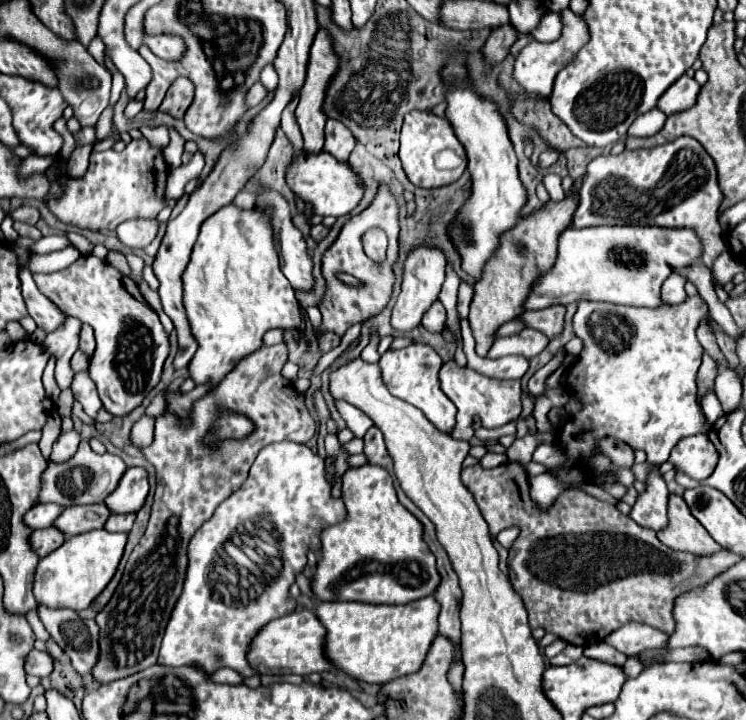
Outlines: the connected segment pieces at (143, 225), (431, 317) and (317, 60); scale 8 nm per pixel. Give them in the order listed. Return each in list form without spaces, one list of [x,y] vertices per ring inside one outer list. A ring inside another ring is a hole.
[[[133,219],[117,227],[117,237],[125,247],[143,249],[155,239],[157,227],[159,227],[157,219],[137,219],[137,221]]]
[[[439,299],[425,311],[421,325],[427,327],[429,331],[443,331],[443,327],[445,327],[445,307]]]
[[[321,27],[315,35],[313,45],[311,45],[307,79],[305,79],[305,85],[303,85],[303,91],[301,91],[299,105],[295,109],[297,123],[299,123],[303,139],[305,139],[305,153],[307,155],[317,155],[317,153],[323,151],[323,141],[325,141],[323,127],[325,127],[325,121],[327,121],[327,115],[323,111],[323,103],[325,103],[325,97],[327,97],[327,87],[331,85],[331,79],[337,75],[337,71],[339,71],[339,55],[333,49],[333,39],[331,39],[329,31]]]

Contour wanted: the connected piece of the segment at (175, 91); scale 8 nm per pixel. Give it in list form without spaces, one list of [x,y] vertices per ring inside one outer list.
[[[177,79],[169,87],[169,91],[167,91],[159,109],[167,111],[175,117],[183,117],[187,107],[191,105],[191,101],[193,101],[193,83],[189,79]]]

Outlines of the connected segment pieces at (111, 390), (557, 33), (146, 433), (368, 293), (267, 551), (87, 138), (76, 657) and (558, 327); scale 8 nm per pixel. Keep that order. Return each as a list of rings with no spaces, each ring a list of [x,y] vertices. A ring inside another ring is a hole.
[[[81,255],[67,269],[57,271],[57,273],[47,273],[47,275],[39,273],[39,275],[33,275],[33,279],[35,279],[39,291],[45,297],[49,297],[53,303],[63,307],[63,311],[67,311],[67,315],[77,317],[81,323],[87,323],[93,327],[97,349],[91,359],[89,373],[99,389],[103,407],[111,415],[117,415],[117,417],[125,417],[133,409],[137,409],[143,403],[143,399],[149,395],[149,391],[155,389],[155,385],[159,383],[163,363],[169,355],[169,335],[163,329],[157,313],[149,307],[149,303],[139,293],[137,285],[133,281],[129,281],[125,275],[121,275],[117,269],[113,269],[109,263],[97,259],[95,255]]]
[[[547,13],[543,17],[543,23],[531,33],[537,41],[553,41],[553,39],[559,39],[561,37],[561,13]]]
[[[143,415],[133,425],[133,431],[131,431],[133,445],[137,445],[137,447],[149,447],[153,443],[153,437],[155,437],[155,431],[153,429],[155,429],[155,417]]]
[[[381,187],[379,189],[379,195],[375,197],[375,201],[371,203],[371,207],[367,207],[361,215],[357,217],[351,217],[337,241],[325,251],[323,255],[323,277],[327,279],[327,293],[323,297],[323,303],[321,303],[321,313],[323,313],[323,329],[329,329],[329,331],[335,331],[337,335],[345,335],[345,331],[355,325],[355,323],[361,323],[365,321],[367,317],[371,315],[377,315],[379,311],[383,311],[383,307],[387,305],[389,297],[391,297],[391,287],[393,287],[393,273],[391,273],[391,265],[395,263],[397,259],[397,239],[399,239],[399,223],[397,223],[397,213],[399,213],[399,207],[395,203],[395,199],[389,195],[387,187]],[[371,227],[381,227],[387,237],[389,237],[389,249],[387,249],[387,259],[377,263],[377,261],[371,261],[365,253],[363,253],[363,245],[361,245],[361,237],[367,229]],[[341,273],[347,273],[347,275],[353,275],[355,279],[359,279],[359,285],[353,287],[353,285],[347,285],[339,279]]]
[[[301,443],[265,447],[255,459],[247,481],[193,535],[183,595],[169,619],[157,663],[181,667],[197,661],[205,671],[211,663],[213,669],[231,667],[245,679],[255,675],[245,659],[251,637],[271,619],[295,609],[295,601],[287,599],[287,591],[307,563],[307,551],[319,551],[321,529],[343,517],[345,505],[341,499],[331,497],[321,457]],[[227,543],[247,553],[255,569],[239,565],[225,551]]]
[[[81,127],[81,131],[77,131],[77,145],[91,145],[95,143],[97,133],[95,127]]]
[[[47,607],[37,609],[39,619],[53,637],[53,641],[63,647],[79,675],[91,675],[99,661],[99,625],[95,619],[81,619],[75,611],[51,611]]]
[[[553,305],[549,309],[521,313],[517,319],[521,319],[527,327],[533,327],[533,329],[547,333],[547,337],[553,339],[563,330],[565,313],[566,307]]]

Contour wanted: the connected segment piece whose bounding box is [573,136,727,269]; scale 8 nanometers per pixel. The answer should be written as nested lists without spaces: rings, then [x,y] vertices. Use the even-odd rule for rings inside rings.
[[[681,136],[649,149],[625,149],[619,155],[595,157],[587,165],[579,197],[581,201],[573,219],[577,229],[597,225],[693,229],[703,244],[702,261],[707,269],[713,269],[717,255],[727,249],[717,219],[723,193],[717,185],[715,163],[693,137]]]

